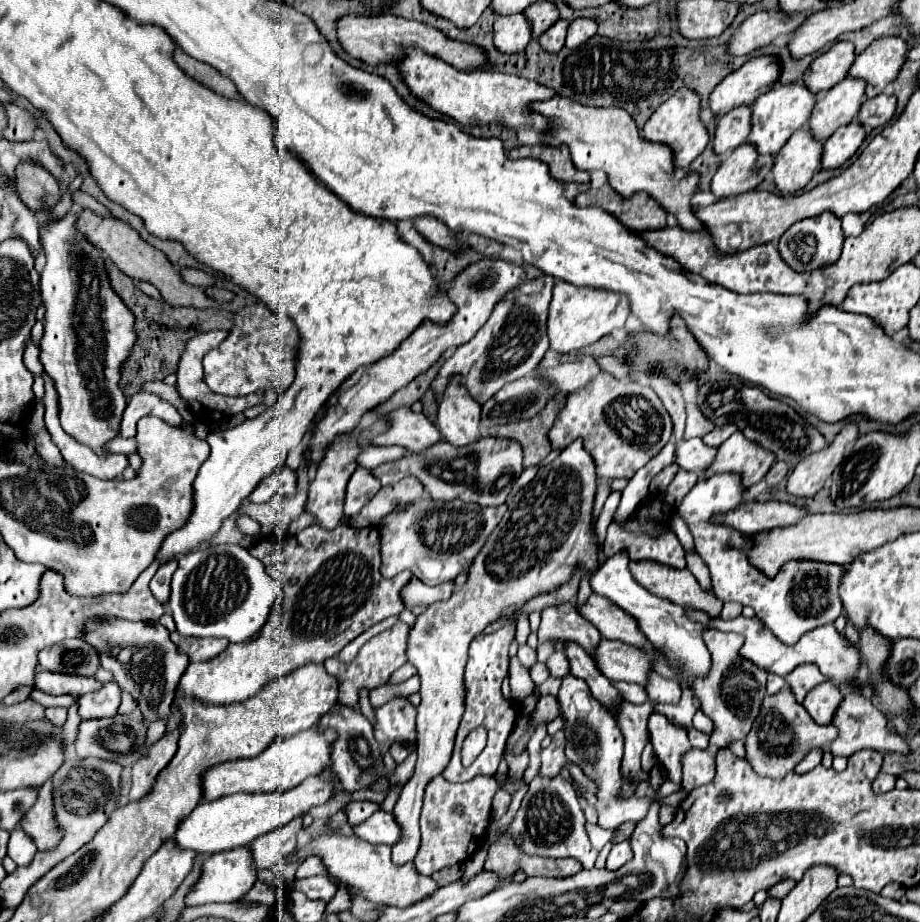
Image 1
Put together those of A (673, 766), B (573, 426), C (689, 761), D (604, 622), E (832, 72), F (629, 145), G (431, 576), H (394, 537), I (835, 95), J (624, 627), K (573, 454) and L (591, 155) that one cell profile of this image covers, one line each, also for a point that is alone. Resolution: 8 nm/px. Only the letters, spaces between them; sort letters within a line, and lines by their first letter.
A
B
C
D J
E
F L
G H
I
K

